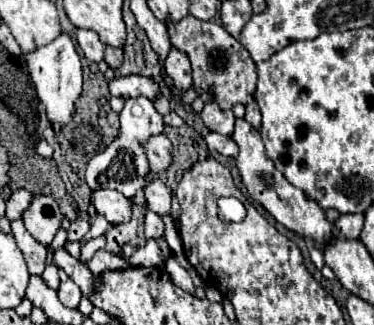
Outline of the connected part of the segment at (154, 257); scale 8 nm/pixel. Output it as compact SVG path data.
M148 239L145 246L137 248L133 252L133 256L125 258L125 262L129 262L131 266L157 266L157 268L163 268L163 254L159 250L159 246L155 244L155 240Z

